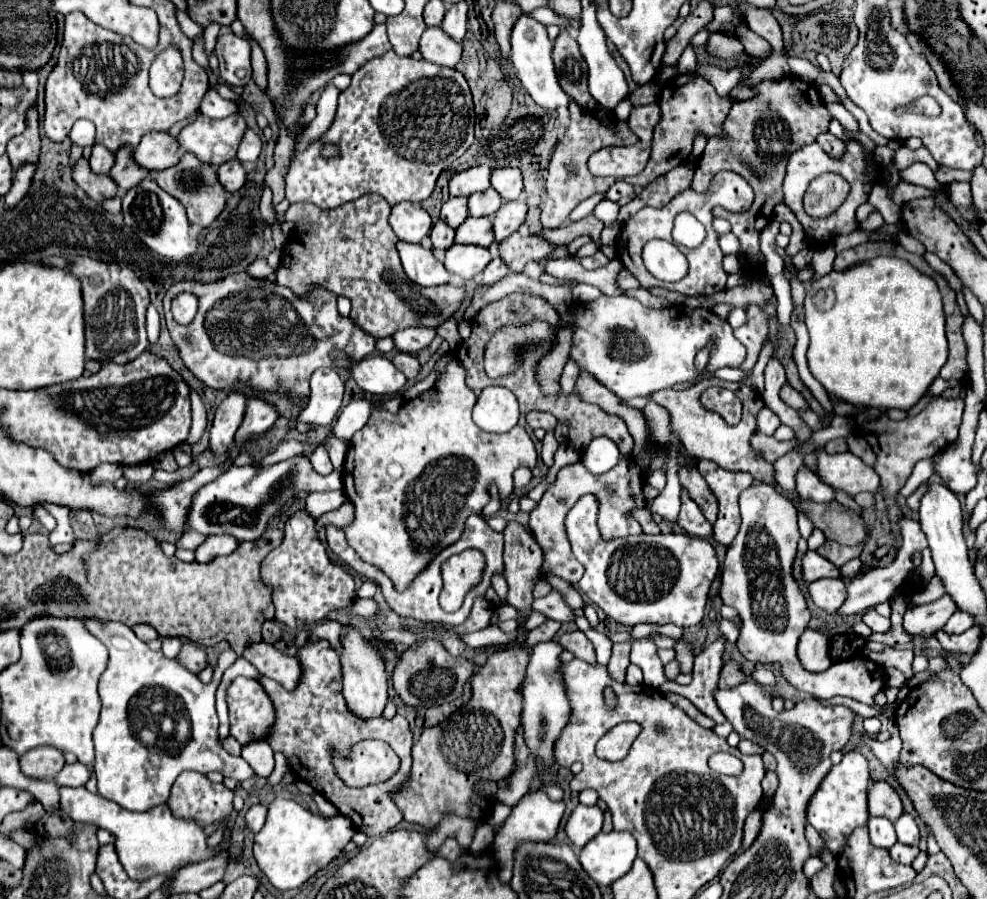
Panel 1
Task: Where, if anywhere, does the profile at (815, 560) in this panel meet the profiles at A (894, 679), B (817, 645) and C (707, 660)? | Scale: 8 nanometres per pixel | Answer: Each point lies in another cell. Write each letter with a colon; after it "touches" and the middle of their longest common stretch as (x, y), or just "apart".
A: apart
B: apart
C: apart

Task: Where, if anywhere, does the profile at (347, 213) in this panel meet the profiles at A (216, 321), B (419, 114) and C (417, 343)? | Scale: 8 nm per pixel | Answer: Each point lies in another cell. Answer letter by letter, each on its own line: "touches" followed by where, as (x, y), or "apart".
A: touches (308, 294)
B: touches (345, 202)
C: touches (414, 326)

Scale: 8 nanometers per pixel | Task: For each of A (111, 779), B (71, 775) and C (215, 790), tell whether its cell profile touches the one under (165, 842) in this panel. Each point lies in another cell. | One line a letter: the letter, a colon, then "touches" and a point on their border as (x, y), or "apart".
A: touches (127, 809)
B: touches (71, 786)
C: touches (183, 818)

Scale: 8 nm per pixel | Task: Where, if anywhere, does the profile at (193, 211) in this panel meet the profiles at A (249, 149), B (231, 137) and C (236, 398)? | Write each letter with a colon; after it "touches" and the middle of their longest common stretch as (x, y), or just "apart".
A: apart
B: touches (199, 158)
C: apart

